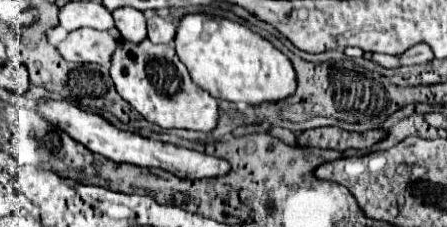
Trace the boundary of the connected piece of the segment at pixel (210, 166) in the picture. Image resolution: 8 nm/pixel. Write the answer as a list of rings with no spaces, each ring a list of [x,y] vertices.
[[[41,100],[39,110],[49,122],[53,122],[55,126],[61,126],[61,130],[65,130],[73,140],[81,142],[91,152],[101,154],[113,162],[125,162],[125,164],[133,164],[133,166],[141,166],[141,168],[161,168],[161,170],[167,170],[179,178],[189,178],[189,180],[219,178],[219,176],[225,176],[231,172],[231,164],[223,158],[207,156],[207,154],[187,150],[187,148],[181,148],[175,144],[163,144],[163,142],[155,142],[149,138],[141,138],[141,136],[131,134],[131,132],[123,132],[123,130],[115,128],[113,124],[109,124],[99,114],[79,110],[77,106],[73,106],[69,102]]]

